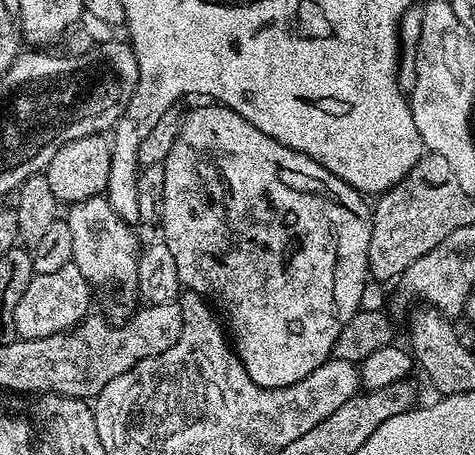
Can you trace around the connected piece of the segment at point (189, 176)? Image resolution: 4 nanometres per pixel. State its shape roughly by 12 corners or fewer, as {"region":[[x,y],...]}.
{"region":[[218,103],[161,241],[257,387],[331,360],[372,206]]}

